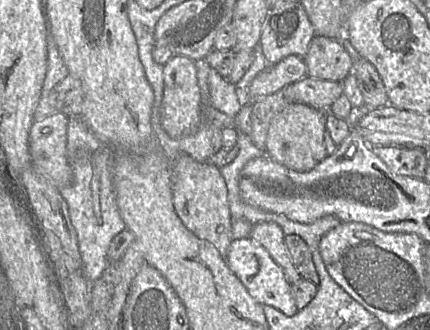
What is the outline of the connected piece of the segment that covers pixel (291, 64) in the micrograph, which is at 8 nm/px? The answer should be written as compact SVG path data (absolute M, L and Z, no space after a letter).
M289 55L278 63L268 65L252 80L249 95L253 101L282 90L307 76L304 58Z

